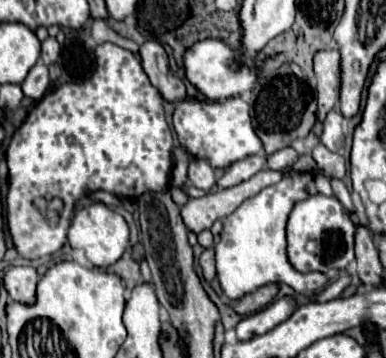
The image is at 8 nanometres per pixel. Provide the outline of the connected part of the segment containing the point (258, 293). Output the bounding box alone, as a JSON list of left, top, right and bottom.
[236,283,278,315]

